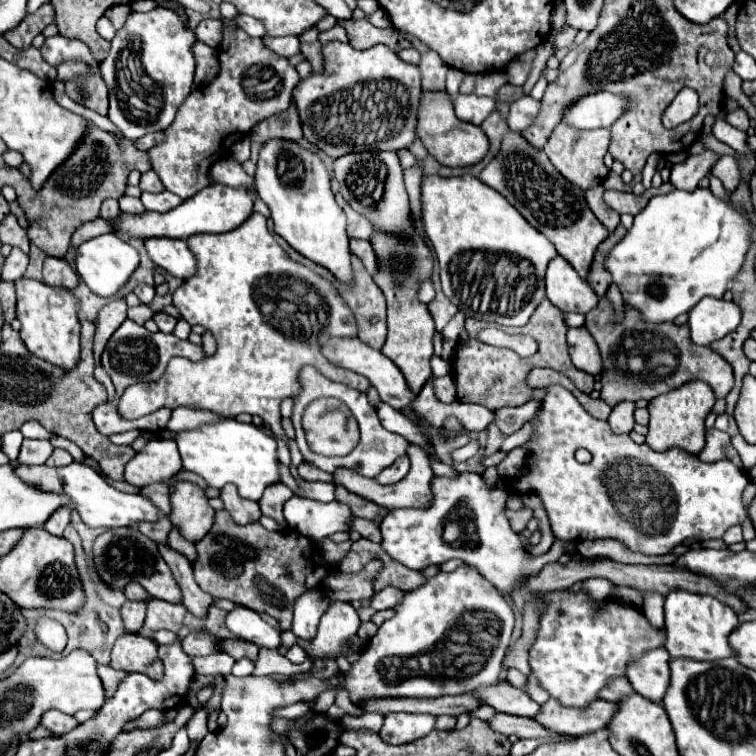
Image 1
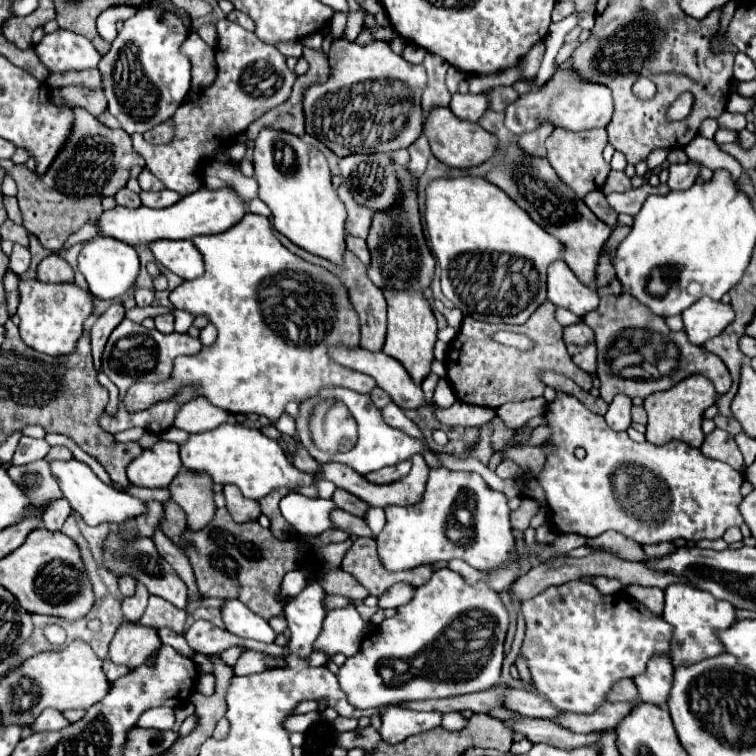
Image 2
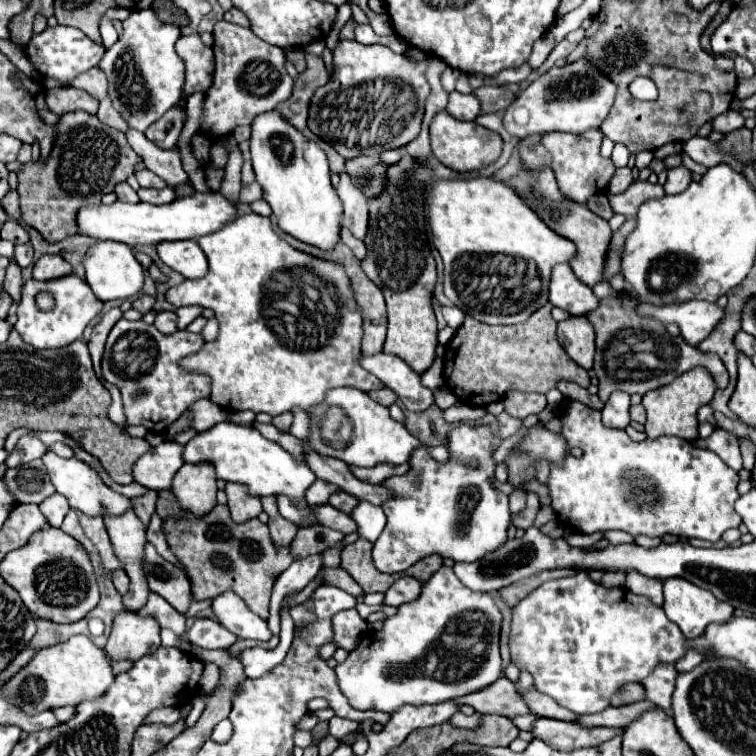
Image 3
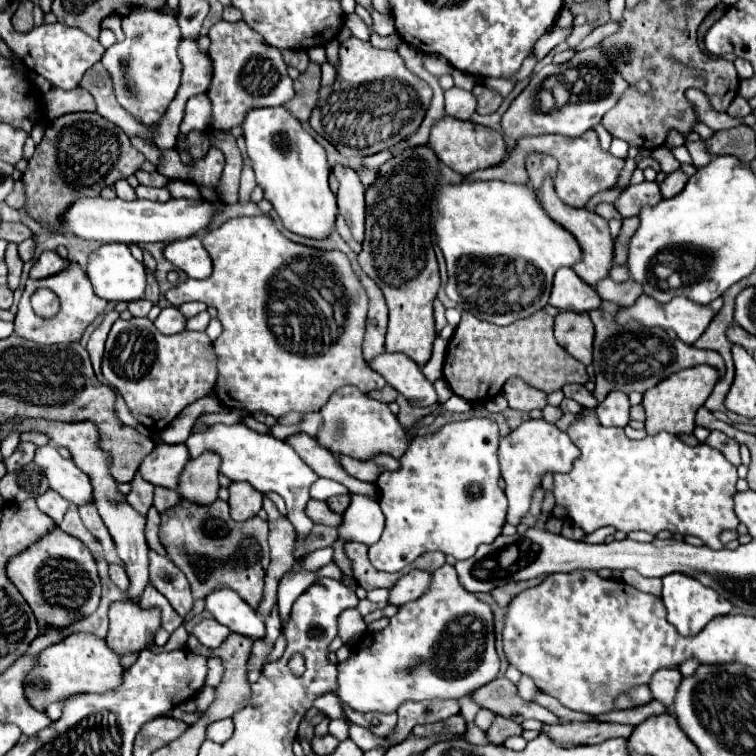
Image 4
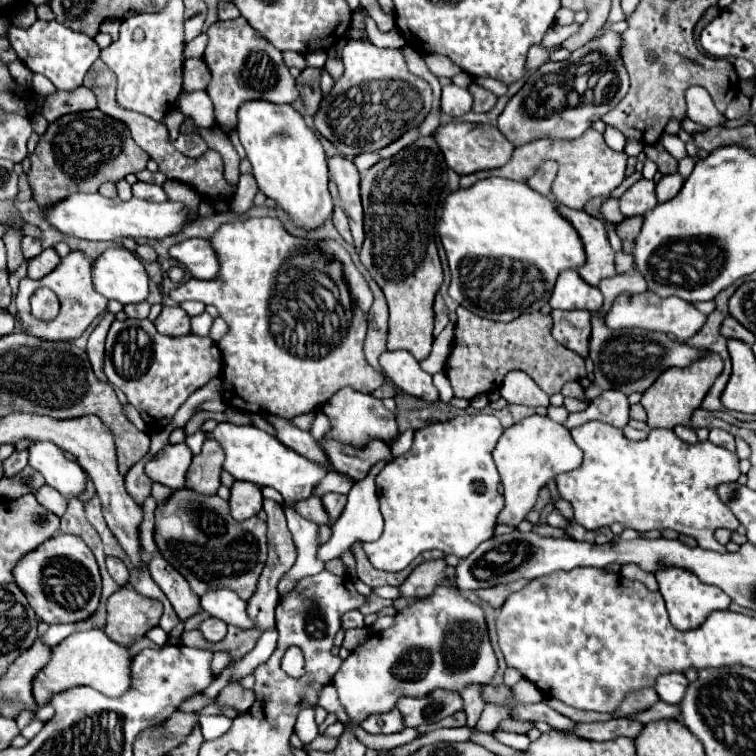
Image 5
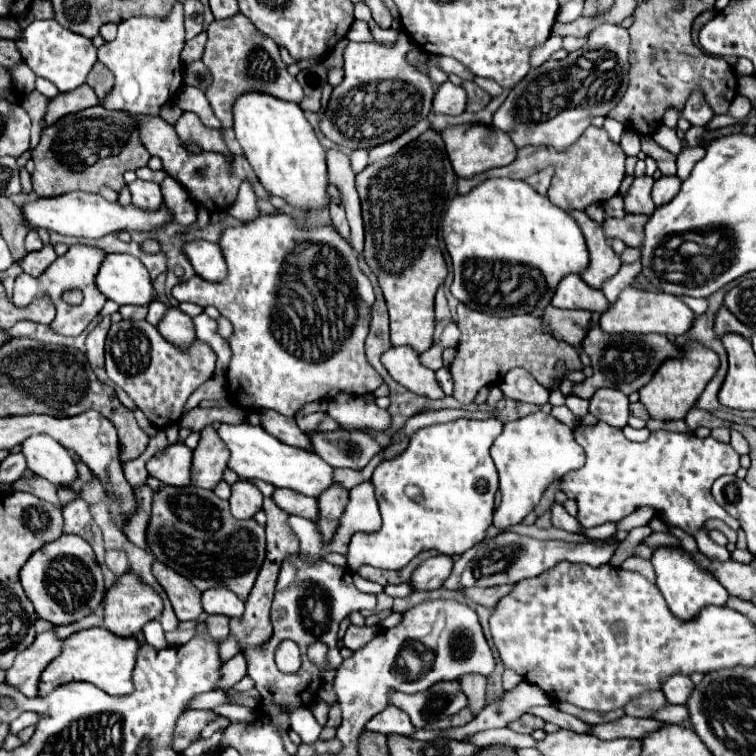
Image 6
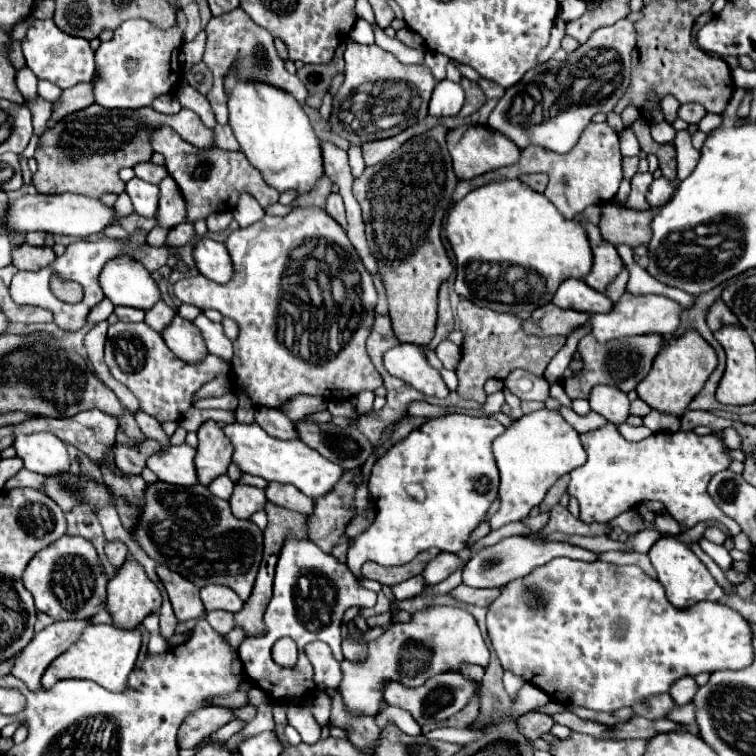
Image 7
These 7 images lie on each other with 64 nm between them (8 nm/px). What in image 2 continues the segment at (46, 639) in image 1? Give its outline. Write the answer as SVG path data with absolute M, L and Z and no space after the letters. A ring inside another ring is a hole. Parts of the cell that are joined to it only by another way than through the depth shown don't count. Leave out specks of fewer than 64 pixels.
M46 626L46 628L44 628L44 634L46 634L46 638L48 638L52 644L56 644L56 646L62 646L64 640L66 640L66 632L64 632L60 626Z

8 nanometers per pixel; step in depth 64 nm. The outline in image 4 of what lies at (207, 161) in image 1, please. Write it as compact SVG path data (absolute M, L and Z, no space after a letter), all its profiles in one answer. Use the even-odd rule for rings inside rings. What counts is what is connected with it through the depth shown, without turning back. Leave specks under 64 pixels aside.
M244 20L240 22L216 22L210 32L208 56L212 60L212 84L208 88L208 98L212 100L212 122L214 130L230 130L240 126L246 112L258 106L282 106L294 96L292 78L286 72L282 52L264 42L264 38L254 32ZM132 138L132 144L146 156L146 160L150 160L152 164L158 164L160 152L158 152L150 142L144 142L144 140L140 140L140 138Z

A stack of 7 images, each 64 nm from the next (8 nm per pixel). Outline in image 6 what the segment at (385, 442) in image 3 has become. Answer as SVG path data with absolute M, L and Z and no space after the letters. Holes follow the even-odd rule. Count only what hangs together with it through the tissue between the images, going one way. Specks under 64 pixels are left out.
M340 394L328 404L328 416L332 416L346 430L384 430L390 424L386 410L380 410L374 402L366 402L362 396Z

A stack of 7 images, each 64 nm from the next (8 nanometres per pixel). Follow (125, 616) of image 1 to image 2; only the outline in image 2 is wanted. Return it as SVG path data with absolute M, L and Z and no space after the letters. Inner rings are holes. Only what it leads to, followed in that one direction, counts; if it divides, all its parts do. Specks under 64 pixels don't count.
M136 580L136 592L130 598L122 600L122 612L124 612L124 620L128 622L138 622L140 616L146 610L148 604L148 590L144 588L144 584L140 584L140 580Z

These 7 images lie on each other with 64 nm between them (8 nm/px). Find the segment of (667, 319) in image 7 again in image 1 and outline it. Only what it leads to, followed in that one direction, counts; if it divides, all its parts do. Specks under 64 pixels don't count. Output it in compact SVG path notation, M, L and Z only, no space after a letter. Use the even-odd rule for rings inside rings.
M704 298L696 308L688 312L688 328L694 344L708 346L714 340L724 338L740 324L740 308L734 302Z

